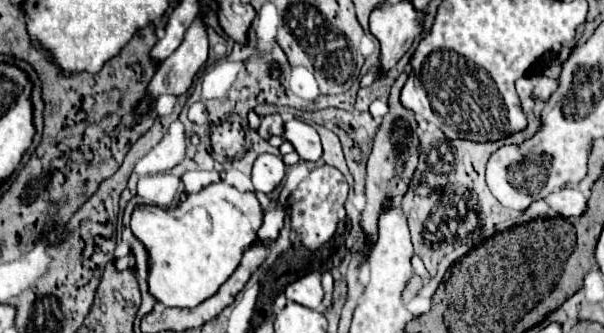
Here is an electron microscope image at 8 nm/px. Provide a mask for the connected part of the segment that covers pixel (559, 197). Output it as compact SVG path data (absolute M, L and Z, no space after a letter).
M559 189L545 197L545 201L559 213L561 217L579 217L587 209L587 197L575 189Z

